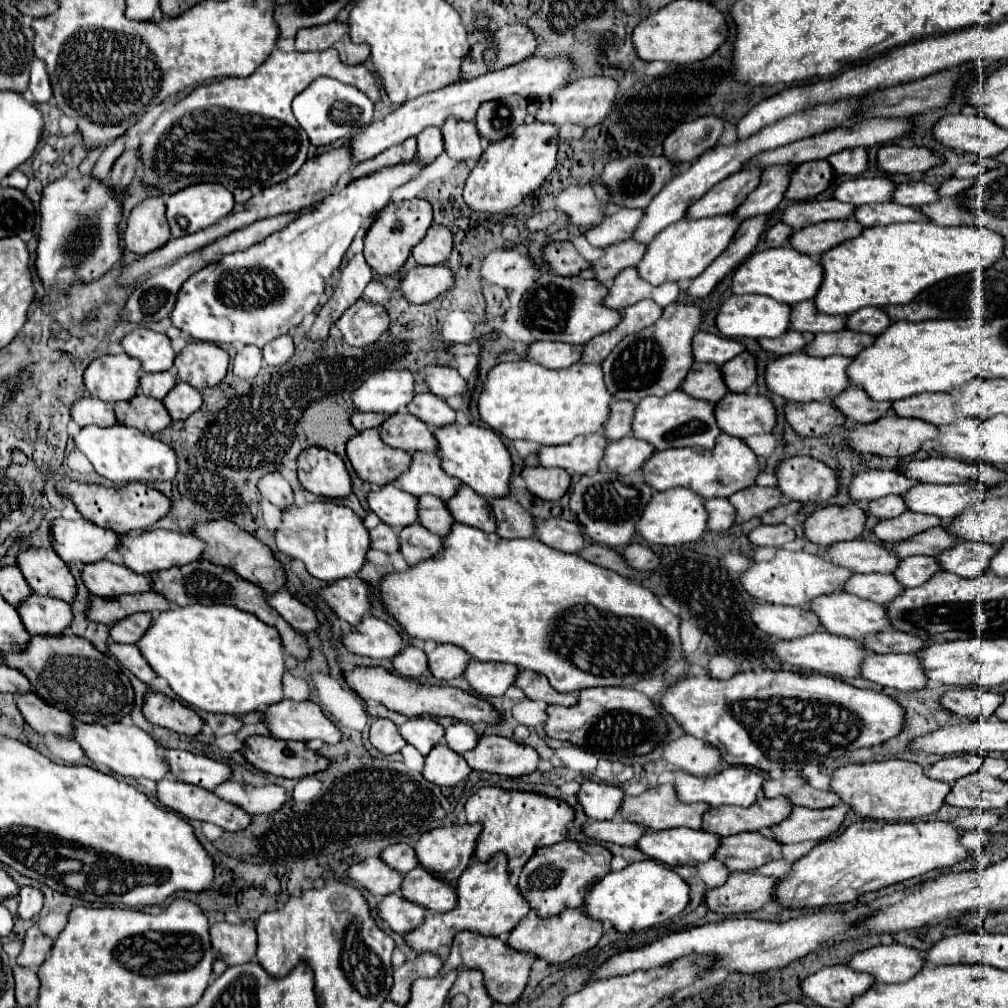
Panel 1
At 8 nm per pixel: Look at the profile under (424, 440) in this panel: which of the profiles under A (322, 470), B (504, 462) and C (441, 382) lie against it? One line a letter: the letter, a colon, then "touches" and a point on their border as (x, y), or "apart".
A: apart
B: touches (434, 439)
C: apart

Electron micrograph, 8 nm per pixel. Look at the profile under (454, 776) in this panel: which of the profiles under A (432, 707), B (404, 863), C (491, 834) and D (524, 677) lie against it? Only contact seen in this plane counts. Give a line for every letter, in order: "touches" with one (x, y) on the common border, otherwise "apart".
A: apart
B: apart
C: apart
D: apart

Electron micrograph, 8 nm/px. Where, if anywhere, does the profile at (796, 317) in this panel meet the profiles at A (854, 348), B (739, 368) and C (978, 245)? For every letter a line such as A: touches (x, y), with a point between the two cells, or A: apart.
A: touches (830, 331)
B: apart
C: touches (824, 312)

